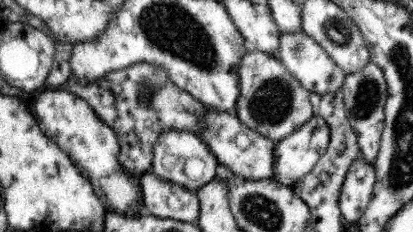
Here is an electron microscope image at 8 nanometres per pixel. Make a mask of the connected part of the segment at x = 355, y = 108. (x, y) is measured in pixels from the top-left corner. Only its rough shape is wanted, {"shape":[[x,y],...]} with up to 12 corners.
{"shape":[[370,60],[342,92],[360,154],[374,169],[387,99]]}

